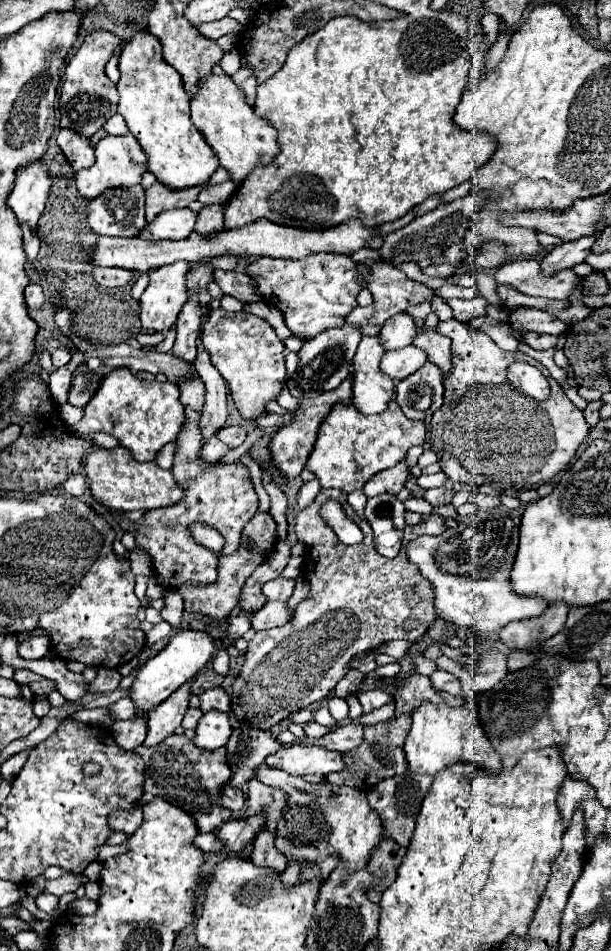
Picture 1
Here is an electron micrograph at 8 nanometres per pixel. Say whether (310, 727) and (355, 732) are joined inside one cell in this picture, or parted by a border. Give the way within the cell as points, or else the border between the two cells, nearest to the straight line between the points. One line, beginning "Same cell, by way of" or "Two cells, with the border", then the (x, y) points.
Two cells, with the border (306, 736), (311, 738), (323, 738), (323, 736), (325, 736), (325, 734), (328, 734), (330, 730)

